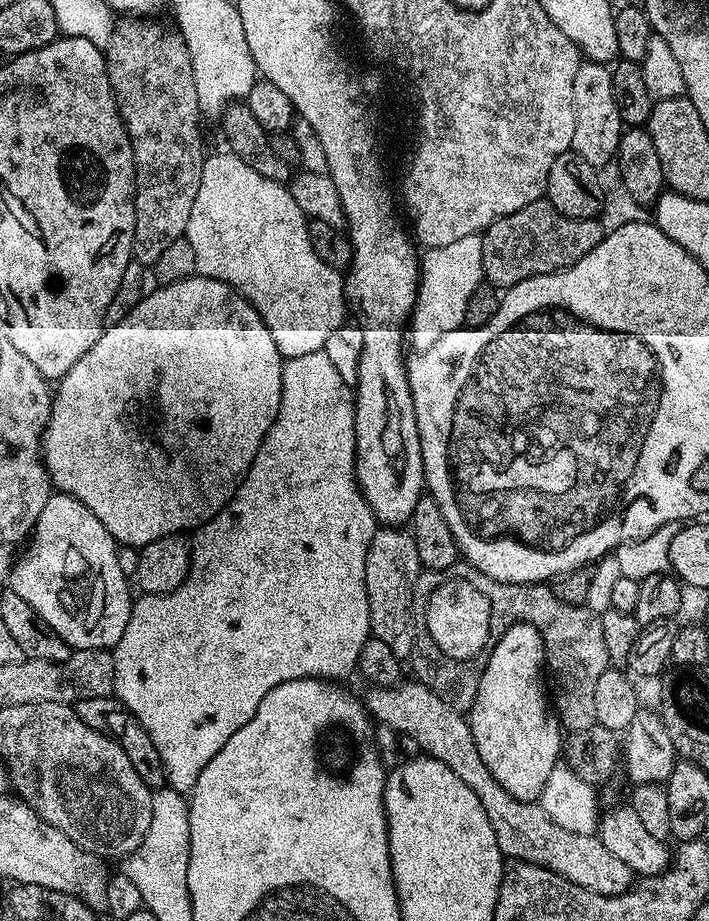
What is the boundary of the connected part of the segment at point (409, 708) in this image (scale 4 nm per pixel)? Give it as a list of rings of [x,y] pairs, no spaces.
[[[401,682],[392,688],[369,687],[366,695],[366,707],[369,716],[377,725],[392,729],[401,737],[409,736],[417,744],[421,753],[446,762],[474,794],[478,794],[478,802],[482,802],[482,810],[486,810],[486,818],[490,818],[490,827],[494,829],[494,838],[498,838],[500,853],[509,861],[522,860],[534,866],[542,866],[554,874],[562,874],[574,886],[582,886],[586,890],[594,890],[594,894],[617,896],[627,892],[634,883],[634,873],[626,862],[621,862],[606,846],[602,846],[599,835],[582,834],[574,830],[565,830],[558,826],[546,810],[538,802],[519,800],[510,794],[486,770],[486,762],[482,762],[482,754],[478,754],[478,746],[474,746],[474,734],[467,719],[456,712],[438,694],[419,682]]]

